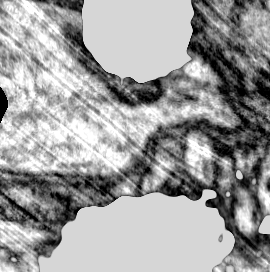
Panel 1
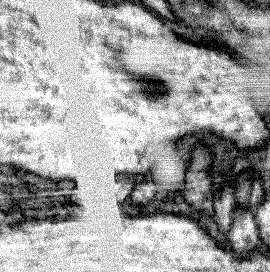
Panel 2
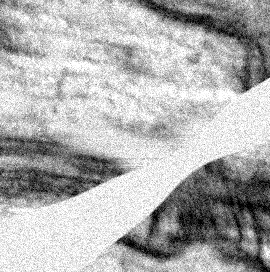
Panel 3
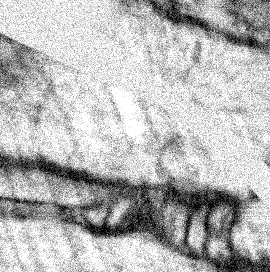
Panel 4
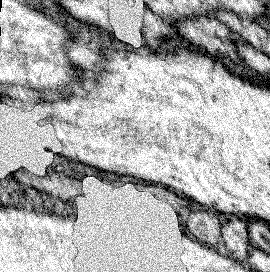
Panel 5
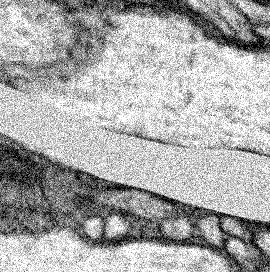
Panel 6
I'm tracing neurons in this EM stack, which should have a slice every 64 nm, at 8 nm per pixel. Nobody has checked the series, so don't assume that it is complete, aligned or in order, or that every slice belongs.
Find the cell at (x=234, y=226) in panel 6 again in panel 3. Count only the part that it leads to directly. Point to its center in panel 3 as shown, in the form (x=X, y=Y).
(x=269, y=219)

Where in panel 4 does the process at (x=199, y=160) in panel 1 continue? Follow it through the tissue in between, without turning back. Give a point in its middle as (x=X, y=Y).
(x=174, y=218)

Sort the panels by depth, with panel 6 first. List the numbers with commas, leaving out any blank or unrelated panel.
6, 5, 4, 3, 2, 1

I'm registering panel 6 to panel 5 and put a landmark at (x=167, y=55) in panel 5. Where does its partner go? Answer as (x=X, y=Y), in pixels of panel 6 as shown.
(x=145, y=8)

